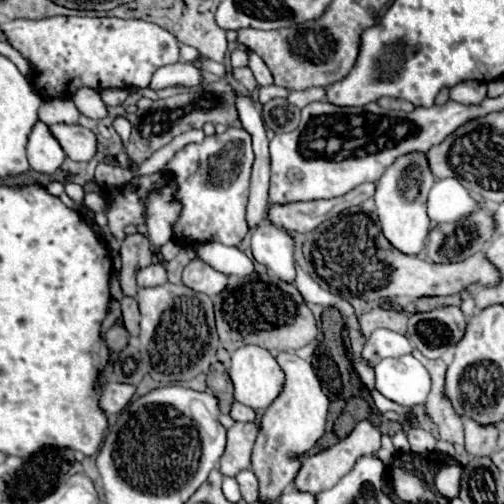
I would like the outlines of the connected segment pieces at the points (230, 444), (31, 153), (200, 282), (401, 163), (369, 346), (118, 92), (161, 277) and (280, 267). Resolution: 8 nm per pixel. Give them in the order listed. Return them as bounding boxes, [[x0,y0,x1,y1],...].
[[221,422,259,476],[27,122,65,174],[183,258,229,296],[375,154,433,256],[363,330,413,366],[99,88,129,106],[137,262,167,288],[251,224,293,282]]

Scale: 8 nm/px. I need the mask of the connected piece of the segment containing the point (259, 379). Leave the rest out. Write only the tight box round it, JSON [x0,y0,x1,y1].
[229,346,285,410]

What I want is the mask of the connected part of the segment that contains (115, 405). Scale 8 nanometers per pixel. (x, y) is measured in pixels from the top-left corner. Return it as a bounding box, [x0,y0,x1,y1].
[99,382,135,414]

